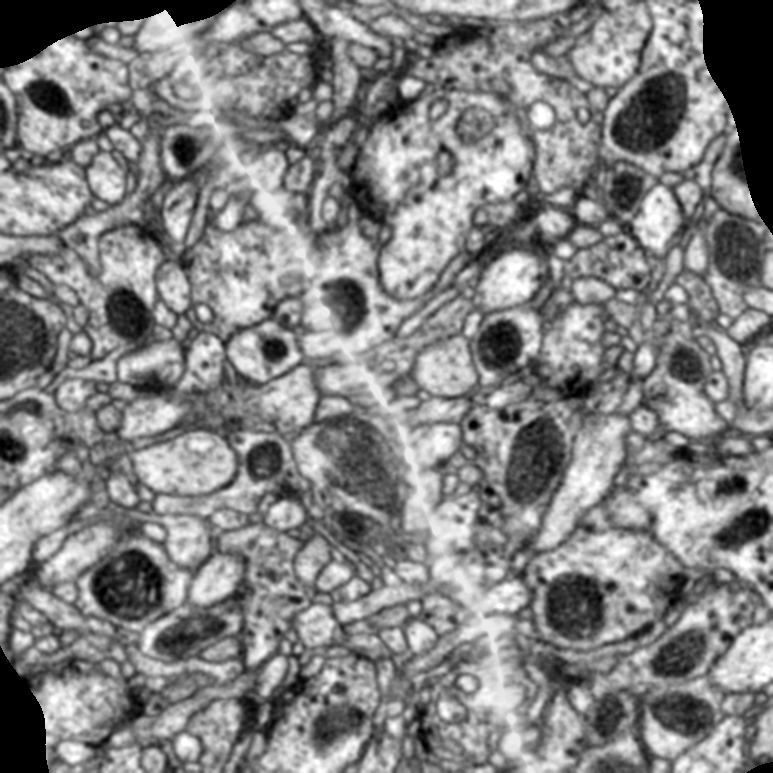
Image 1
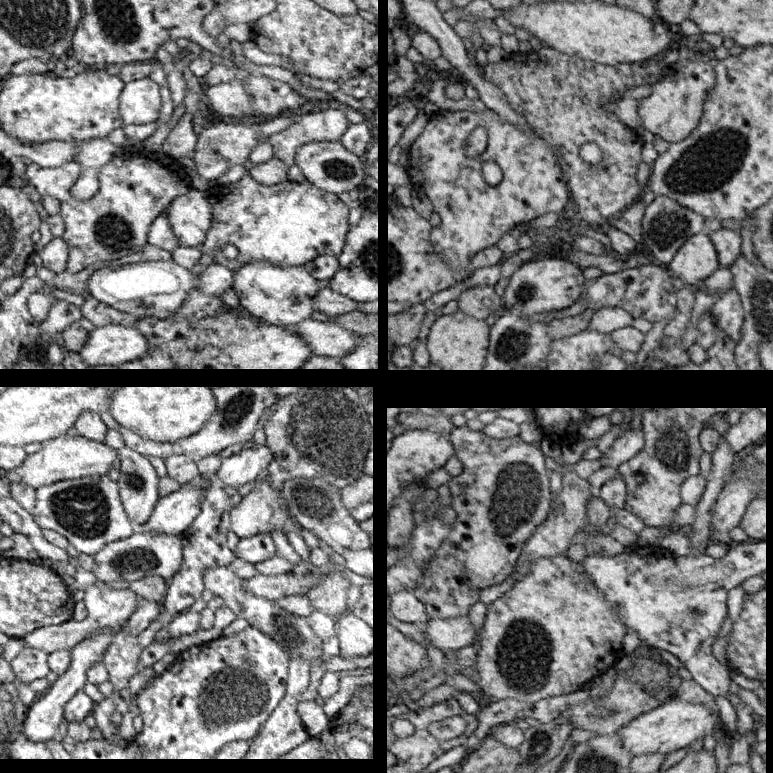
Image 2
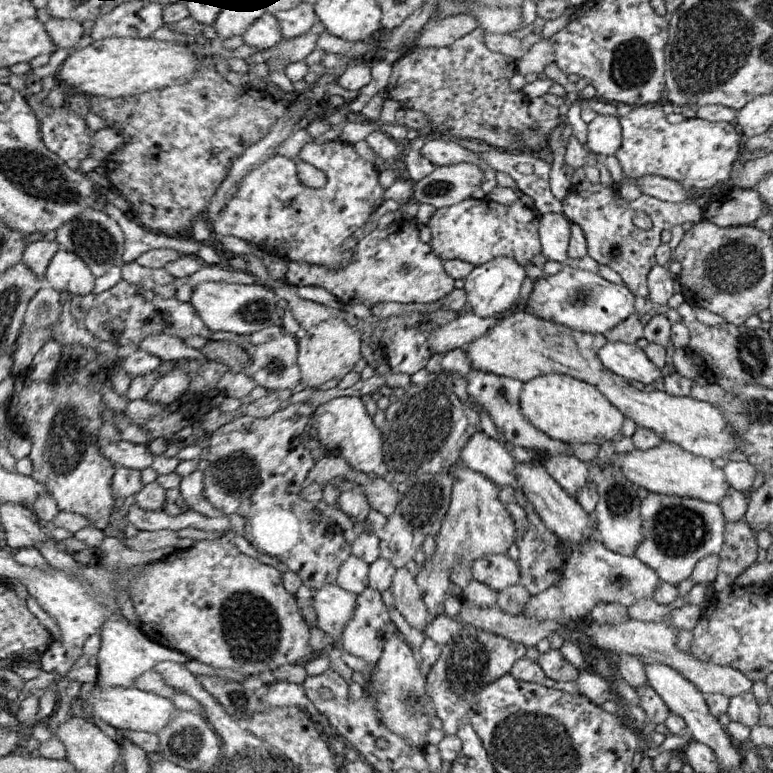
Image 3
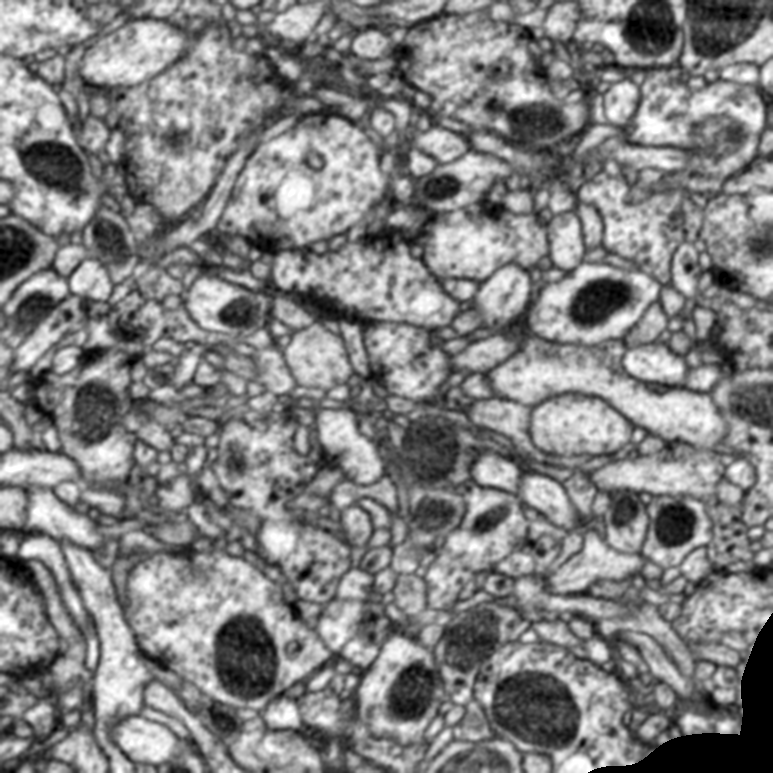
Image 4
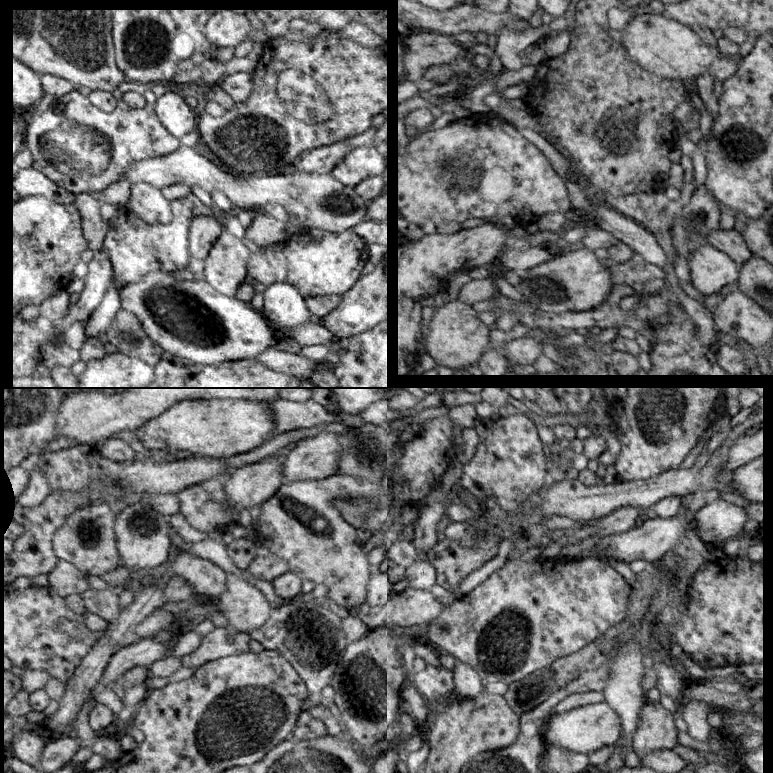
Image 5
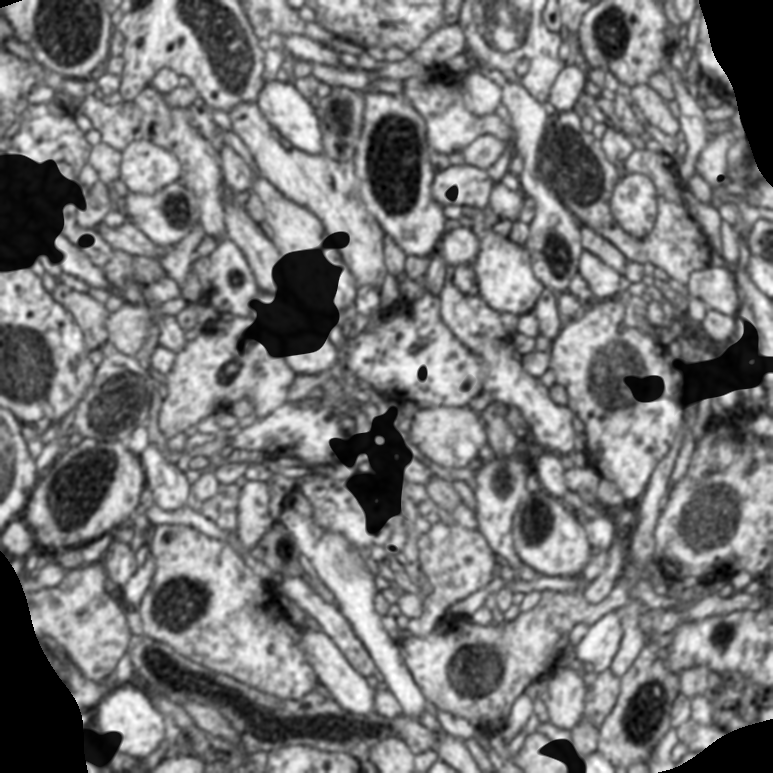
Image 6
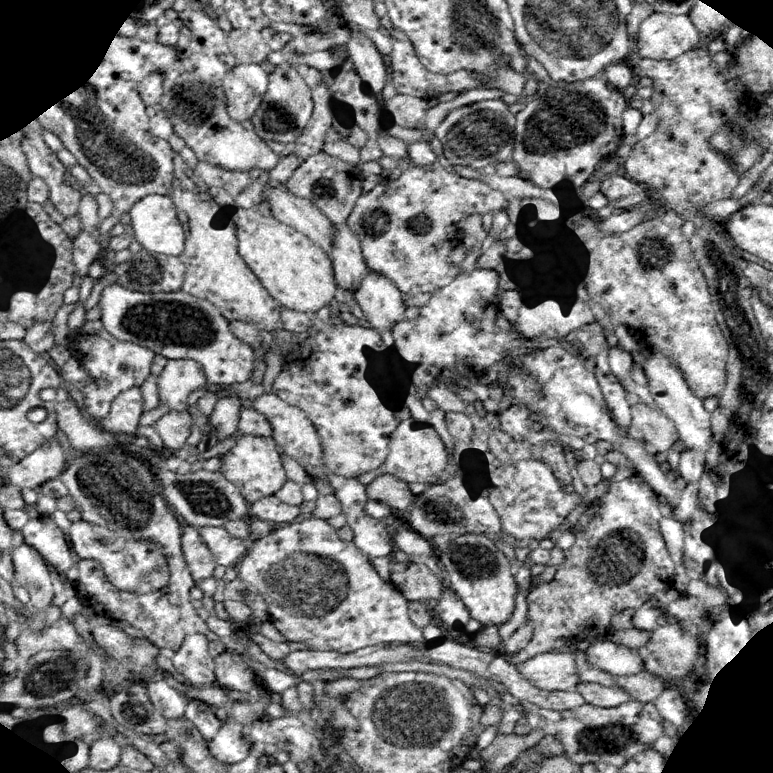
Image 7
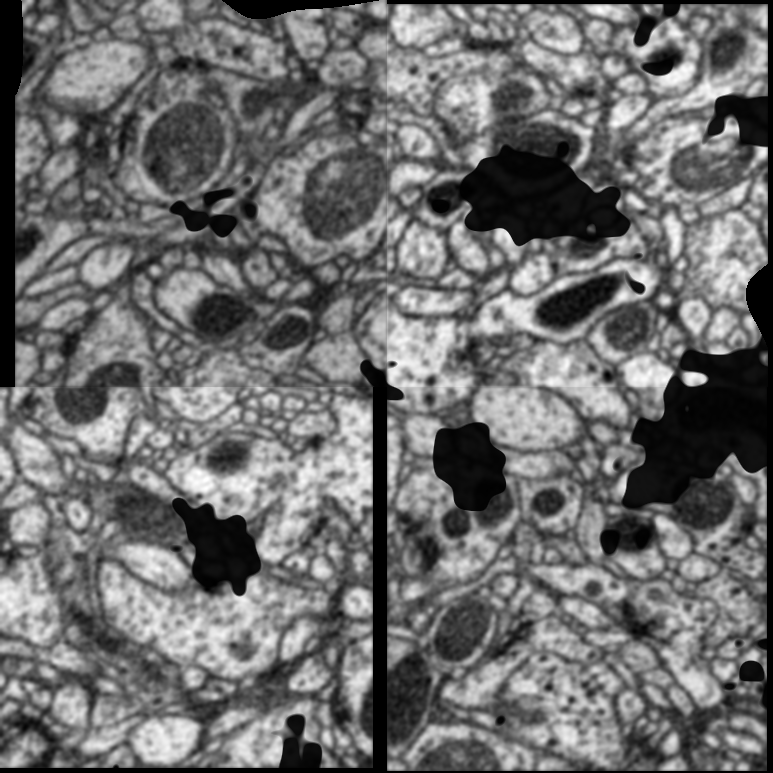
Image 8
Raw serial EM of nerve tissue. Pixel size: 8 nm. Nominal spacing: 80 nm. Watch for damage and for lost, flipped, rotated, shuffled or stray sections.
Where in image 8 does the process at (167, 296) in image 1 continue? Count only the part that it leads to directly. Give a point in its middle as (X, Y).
(536, 271)

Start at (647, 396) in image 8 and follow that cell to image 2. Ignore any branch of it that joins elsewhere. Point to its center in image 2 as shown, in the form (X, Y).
(110, 345)

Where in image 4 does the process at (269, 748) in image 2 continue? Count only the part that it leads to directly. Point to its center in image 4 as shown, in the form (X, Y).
(474, 726)

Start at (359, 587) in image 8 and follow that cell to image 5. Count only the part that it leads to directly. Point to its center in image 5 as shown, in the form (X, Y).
(410, 608)

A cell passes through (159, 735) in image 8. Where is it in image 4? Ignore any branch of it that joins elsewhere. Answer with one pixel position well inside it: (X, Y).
(144, 741)

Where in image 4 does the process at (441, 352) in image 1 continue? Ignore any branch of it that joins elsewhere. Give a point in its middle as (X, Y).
(316, 356)

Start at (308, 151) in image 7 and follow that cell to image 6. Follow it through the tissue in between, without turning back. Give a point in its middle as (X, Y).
(129, 238)

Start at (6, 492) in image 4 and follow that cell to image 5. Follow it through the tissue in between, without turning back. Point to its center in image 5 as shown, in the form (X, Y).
(718, 521)

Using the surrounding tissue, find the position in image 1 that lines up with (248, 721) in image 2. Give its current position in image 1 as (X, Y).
(351, 746)

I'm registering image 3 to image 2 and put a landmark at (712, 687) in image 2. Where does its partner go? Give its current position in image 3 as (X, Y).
(63, 669)

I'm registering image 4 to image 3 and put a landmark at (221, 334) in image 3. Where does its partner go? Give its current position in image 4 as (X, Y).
(216, 336)

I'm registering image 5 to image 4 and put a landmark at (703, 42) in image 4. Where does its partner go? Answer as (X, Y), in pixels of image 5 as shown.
(95, 56)

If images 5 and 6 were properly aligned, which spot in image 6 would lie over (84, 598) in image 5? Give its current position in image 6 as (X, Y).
(95, 183)

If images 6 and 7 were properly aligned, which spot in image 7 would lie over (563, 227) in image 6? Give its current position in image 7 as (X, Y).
(182, 503)

